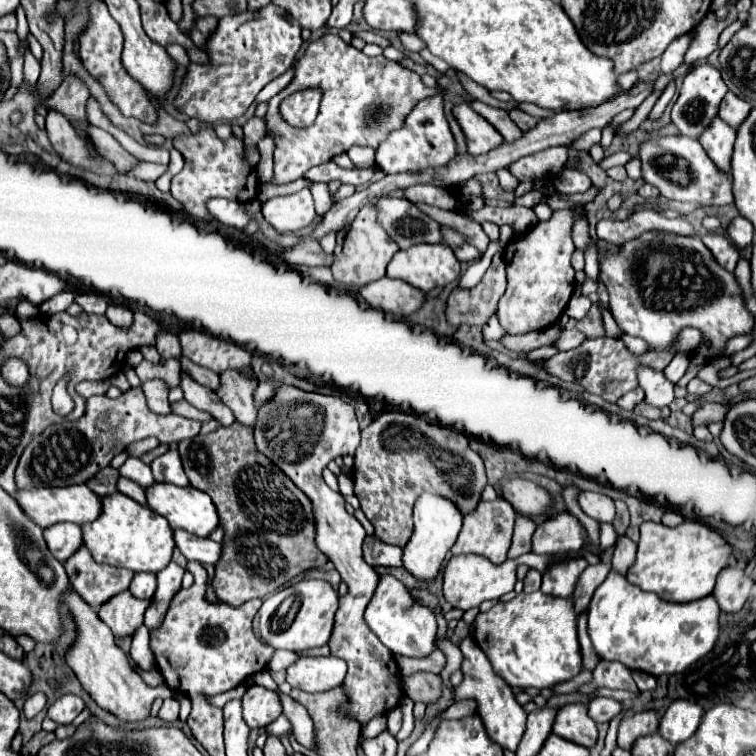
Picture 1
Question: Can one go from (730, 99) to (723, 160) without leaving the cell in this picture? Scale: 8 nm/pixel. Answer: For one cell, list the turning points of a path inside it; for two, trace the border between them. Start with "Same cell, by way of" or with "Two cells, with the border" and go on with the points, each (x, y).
Two cells, with the border (718, 116), (719, 119), (722, 119), (723, 121), (725, 121), (725, 123), (727, 123), (727, 125), (730, 125), (733, 129), (736, 130)

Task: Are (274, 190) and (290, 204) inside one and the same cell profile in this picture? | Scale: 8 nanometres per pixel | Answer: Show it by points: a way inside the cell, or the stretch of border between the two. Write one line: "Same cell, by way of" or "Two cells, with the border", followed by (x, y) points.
Two cells, with the border (262, 202), (268, 201), (269, 199), (278, 196), (285, 196), (296, 193), (304, 188), (309, 189)

